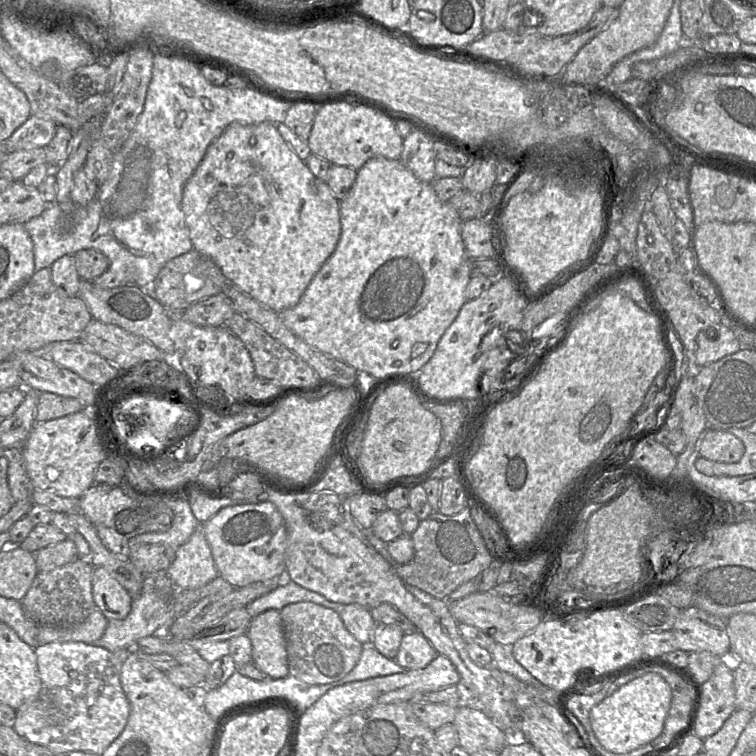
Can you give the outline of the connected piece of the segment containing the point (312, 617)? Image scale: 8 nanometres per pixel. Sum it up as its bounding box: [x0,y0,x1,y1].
[280,602,364,685]

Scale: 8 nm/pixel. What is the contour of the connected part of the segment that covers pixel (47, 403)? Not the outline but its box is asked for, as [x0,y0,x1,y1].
[35,392,84,424]

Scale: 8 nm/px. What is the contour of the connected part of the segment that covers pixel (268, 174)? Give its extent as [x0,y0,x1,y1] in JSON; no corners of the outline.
[181,121,341,313]

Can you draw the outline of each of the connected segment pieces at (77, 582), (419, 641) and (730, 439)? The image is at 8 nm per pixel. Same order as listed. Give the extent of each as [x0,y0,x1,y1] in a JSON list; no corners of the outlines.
[[22,558,97,628],[395,630,437,670],[699,428,744,463]]

